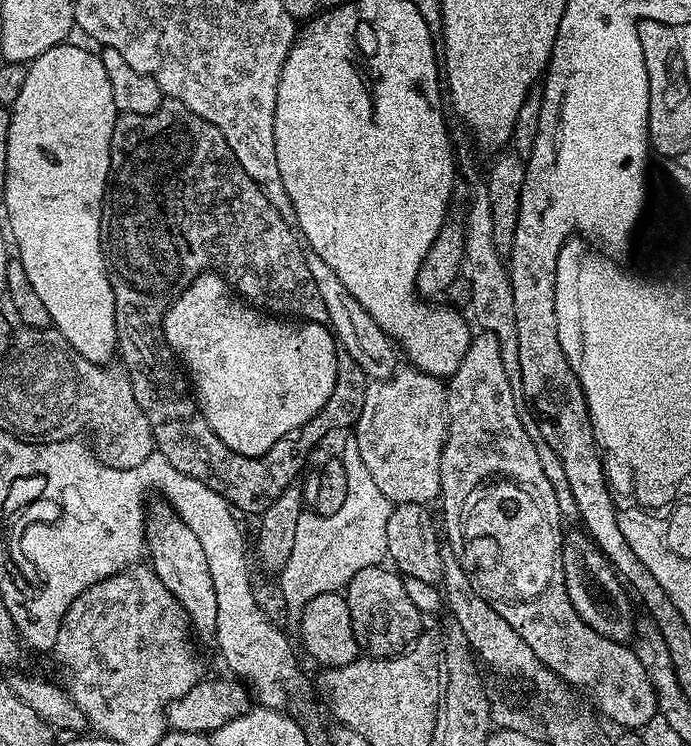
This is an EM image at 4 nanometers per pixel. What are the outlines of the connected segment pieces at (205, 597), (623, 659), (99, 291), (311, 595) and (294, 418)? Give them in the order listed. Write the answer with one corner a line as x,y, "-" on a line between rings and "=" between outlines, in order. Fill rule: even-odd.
167,502
152,503
146,514
146,556
154,574
162,582
166,590
179,602
188,616
193,633
200,636
215,637
220,622
220,599
214,586
214,578
210,574
210,562
206,562
206,550
202,550
202,542
198,542
198,534
183,524
176,509
=
480,330
473,335
470,346
466,350
466,358
462,358
462,366
458,366
456,373
447,381
446,387
448,389
448,437
444,440
444,449
440,459
439,499
444,500
444,524
442,520
442,528
443,531
444,528
448,531
448,540
452,543
449,544
450,551
459,558
460,565
464,567
466,574
473,580
476,587
495,603
498,614
502,614
502,618
506,618
506,622
510,622
510,626
514,626
514,630
518,630
522,642
526,642
526,646
530,646
530,650
534,650
534,654
538,654
540,661
551,672
558,674
561,680
573,689
585,688
592,695
592,700
597,706
595,709
601,717
609,716
614,723
621,724
619,727
624,730
644,730
644,727
652,719
655,721
658,716
656,691
654,686
650,686
650,677
643,669
642,662
638,662
635,651
627,643
611,640
598,634
598,630
591,628
580,617
578,610
574,610
574,606
570,602
570,594
566,592
566,574
562,566
562,554
564,553
562,531
560,532
559,526
556,525
558,522
561,523
562,517
558,510
554,486
550,486
550,478
546,478
546,474
542,470
542,462
538,462
538,450
534,450
534,442
530,442
530,434
526,434
526,430
522,426
522,418
518,418
518,406
514,406
514,390
510,390
510,378
506,378
506,366
502,362
502,346
498,346
498,338
494,338
494,334
-
491,476
505,476
508,481
505,484
484,484
484,480
490,479
=
62,43
46,50
36,60
27,65
28,73
18,90
18,98
11,106
12,121
10,122
10,142
6,150
6,194
2,204
8,211
8,224
11,239
14,241
15,255
26,269
30,278
30,286
42,298
46,310
50,310
52,327
56,328
82,354
82,358
90,358
90,362
104,366
109,363
111,356
118,352
116,338
116,323
114,322
114,290
108,281
108,268
104,264
104,250
100,247
100,211
104,205
104,191
108,185
108,171
110,170
110,138
114,134
114,122
117,110
114,106
114,93
110,90
110,78
106,78
106,66
102,66
99,56
90,54
86,50
78,50
78,46
=
348,438
344,449
338,452
338,458
346,466
346,502
342,502
338,514
319,518
314,518
308,510
301,514
298,518
298,531
294,534
294,550
290,550
290,558
286,558
286,566
278,574
280,589
282,594
286,594
286,606
292,614
303,612
311,600
318,598
318,594
347,589
358,570
383,565
388,555
386,526
390,523
394,507
392,501
386,498
386,494
382,494
382,490
378,490
374,478
370,478
370,470
366,470
366,462
362,462
362,454
358,454
358,442
355,438
=
204,272
169,306
164,315
164,337
190,377
204,423
223,444
243,456
264,455
278,438
310,422
334,390
338,344
323,323
277,318
245,302
215,272

